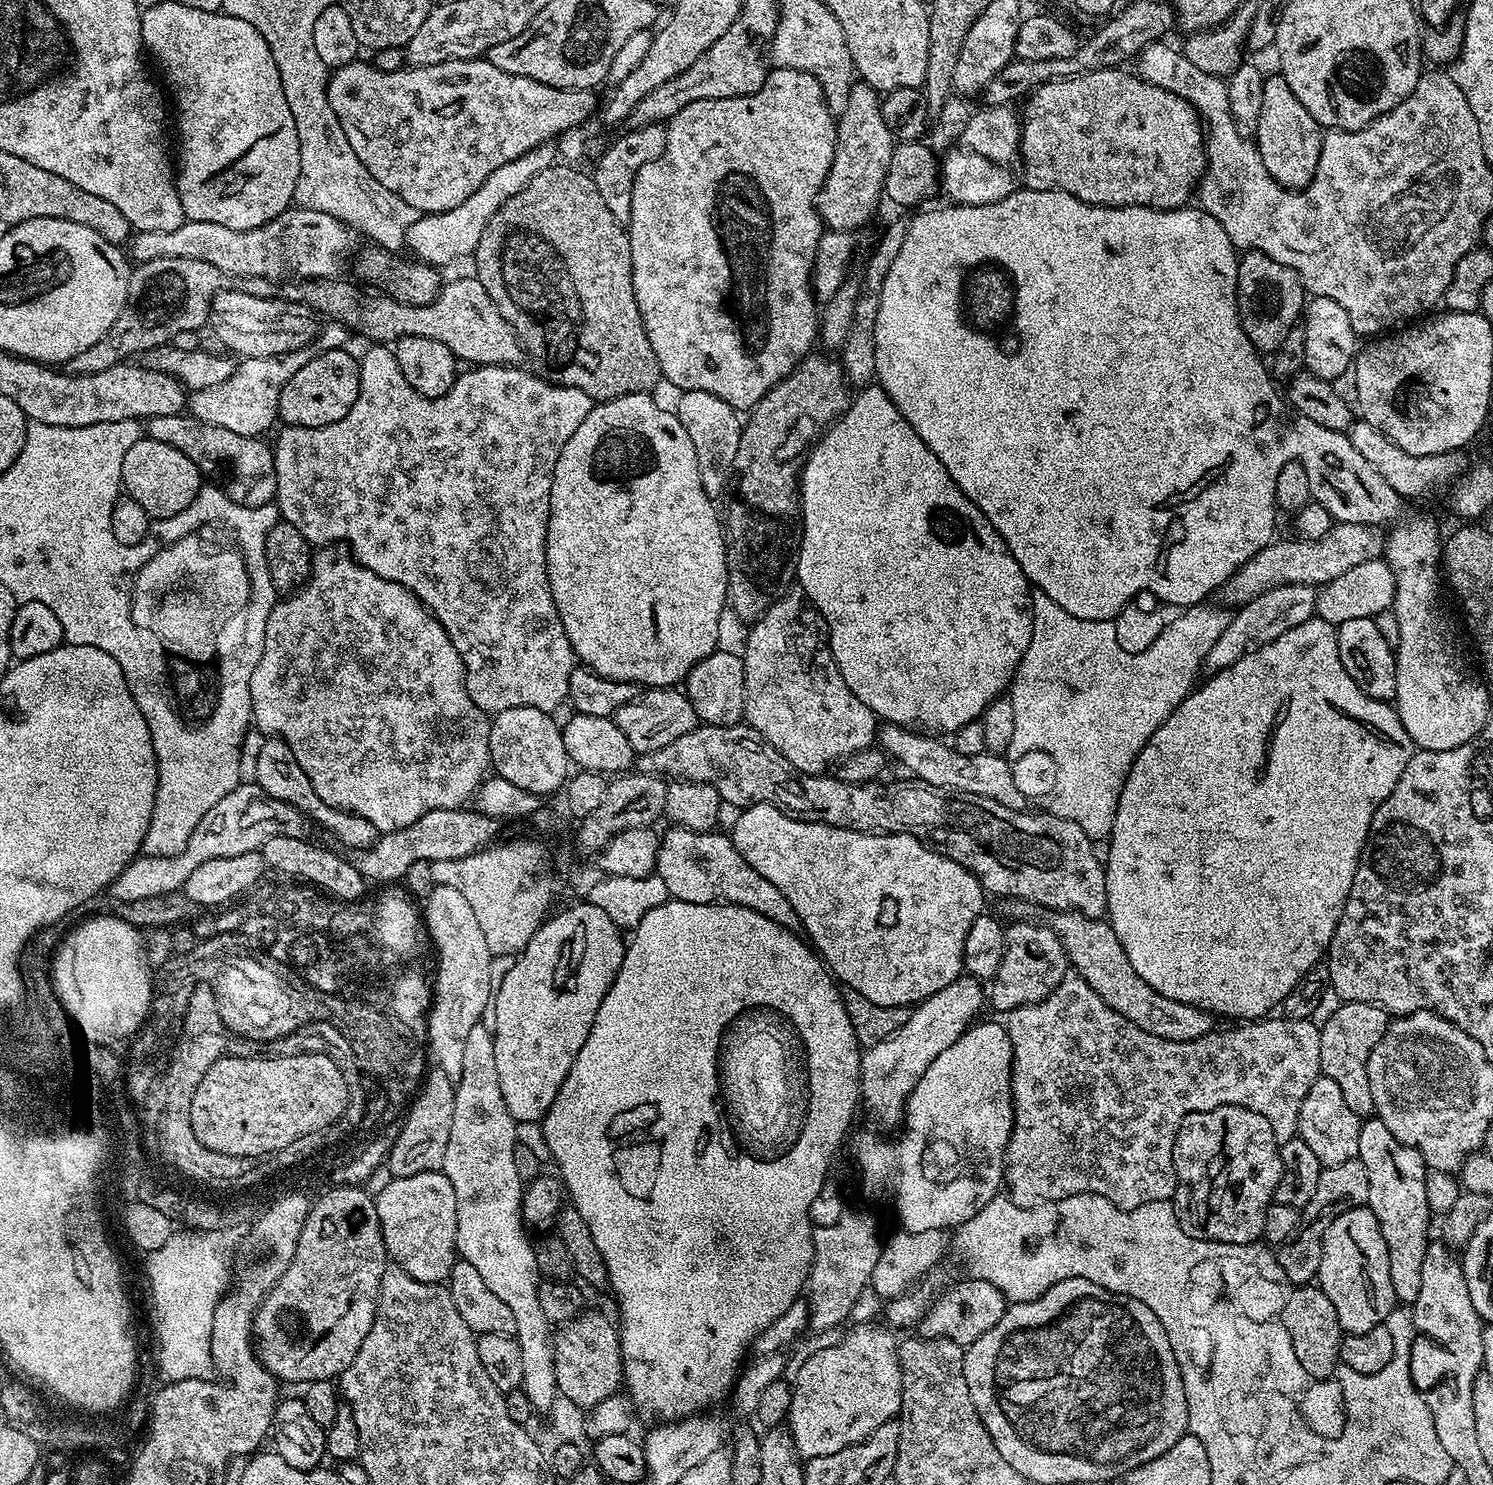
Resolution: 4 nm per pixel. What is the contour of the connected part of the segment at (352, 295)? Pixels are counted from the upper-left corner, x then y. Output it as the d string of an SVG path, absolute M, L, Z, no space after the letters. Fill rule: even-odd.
M468 274L449 284L447 281L439 296L422 306L403 304L387 294L377 295L377 300L371 300L355 288L355 283L352 284L347 284L344 278L284 282L279 285L278 296L282 300L304 304L321 317L328 316L324 318L343 324L353 333L361 332L366 339L372 340L368 342L395 342L401 336L434 338L434 342L442 342L450 349L457 361L464 363L465 360L468 366L516 366L521 363L520 359L525 359L526 353L520 346L516 331L506 318L502 318L498 306L494 306L494 298L486 294L486 286L482 286L475 275Z

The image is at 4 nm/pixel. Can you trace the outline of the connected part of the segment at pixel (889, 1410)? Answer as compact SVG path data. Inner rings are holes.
M860 1324L850 1329L837 1344L820 1348L801 1362L792 1384L792 1409L786 1421L801 1457L813 1460L826 1454L838 1454L838 1450L867 1440L871 1432L878 1430L878 1426L900 1416L902 1374L896 1353L898 1340L891 1336L893 1333L887 1327L884 1328L876 1324Z

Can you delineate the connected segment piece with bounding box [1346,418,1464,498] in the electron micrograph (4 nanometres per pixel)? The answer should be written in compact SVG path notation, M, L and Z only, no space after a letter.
M1362 418L1357 419L1352 427L1346 432L1354 450L1382 474L1382 478L1390 485L1401 498L1408 496L1424 496L1427 492L1432 492L1435 488L1440 488L1443 484L1448 484L1451 480L1456 480L1460 476L1460 471L1464 468L1463 455L1460 452L1447 452L1446 454L1434 454L1433 456L1419 456L1418 454L1406 454L1382 430L1370 426Z

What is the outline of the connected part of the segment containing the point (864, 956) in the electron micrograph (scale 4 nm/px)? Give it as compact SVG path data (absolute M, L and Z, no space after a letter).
M755 804L743 809L738 822L731 828L730 835L738 854L742 854L742 858L746 858L746 862L750 862L750 866L754 866L754 870L758 870L758 874L762 874L762 878L774 882L774 886L778 886L778 890L782 890L782 894L786 894L790 906L794 906L794 910L798 914L802 928L808 931L807 939L810 941L811 947L818 953L829 973L844 988L858 990L858 994L870 998L870 1002L875 1002L878 1006L908 1008L938 994L938 990L950 986L950 982L954 982L964 972L966 934L970 934L970 926L974 926L978 917L985 915L986 893L980 884L980 879L973 872L968 872L962 866L958 866L958 862L938 854L933 848L929 848L923 840L914 838L905 832L889 832L887 834L855 832L838 826L819 824L813 820L798 820L789 816L781 808L775 808L769 804Z

